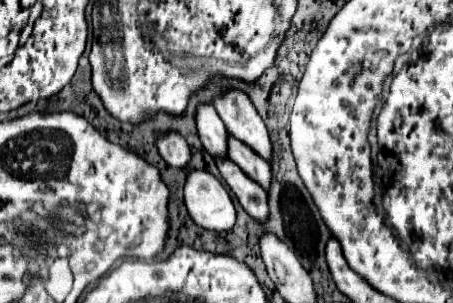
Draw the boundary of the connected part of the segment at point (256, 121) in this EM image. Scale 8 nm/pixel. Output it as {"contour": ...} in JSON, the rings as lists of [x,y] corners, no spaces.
{"contour":[[[239,90],[223,94],[215,100],[215,110],[233,138],[247,144],[263,160],[271,162],[273,144],[269,140],[269,132],[247,94]]]}

